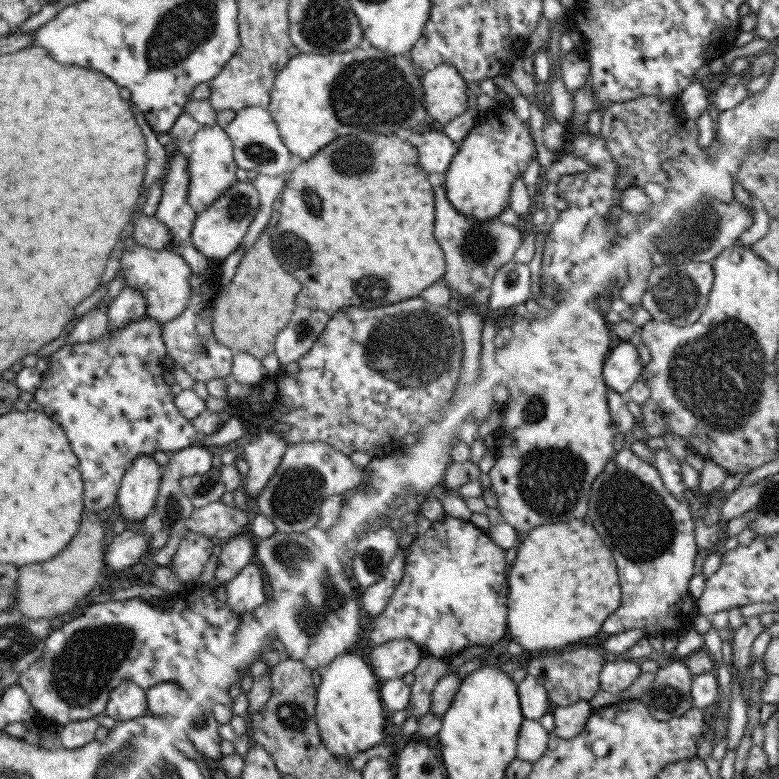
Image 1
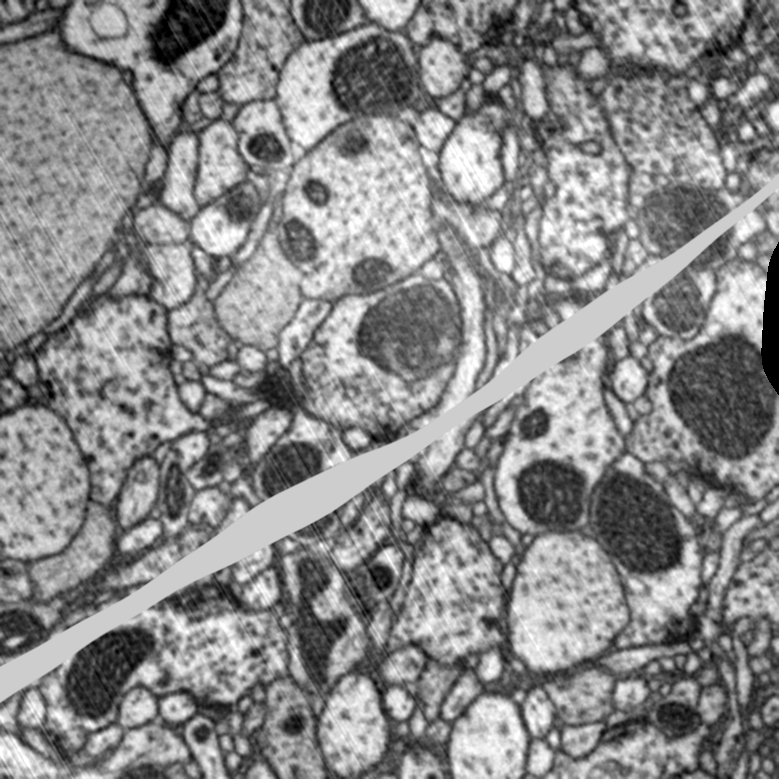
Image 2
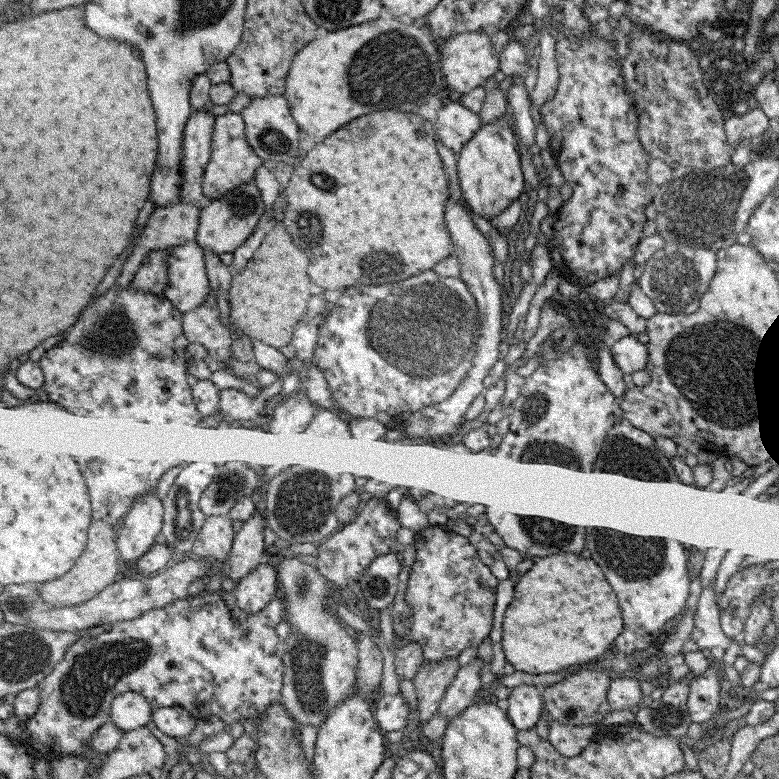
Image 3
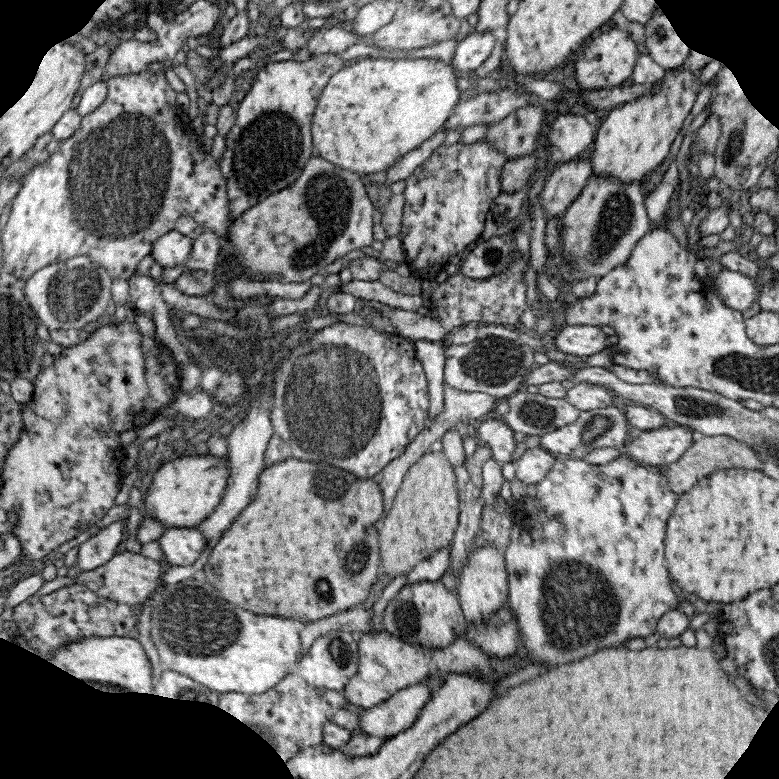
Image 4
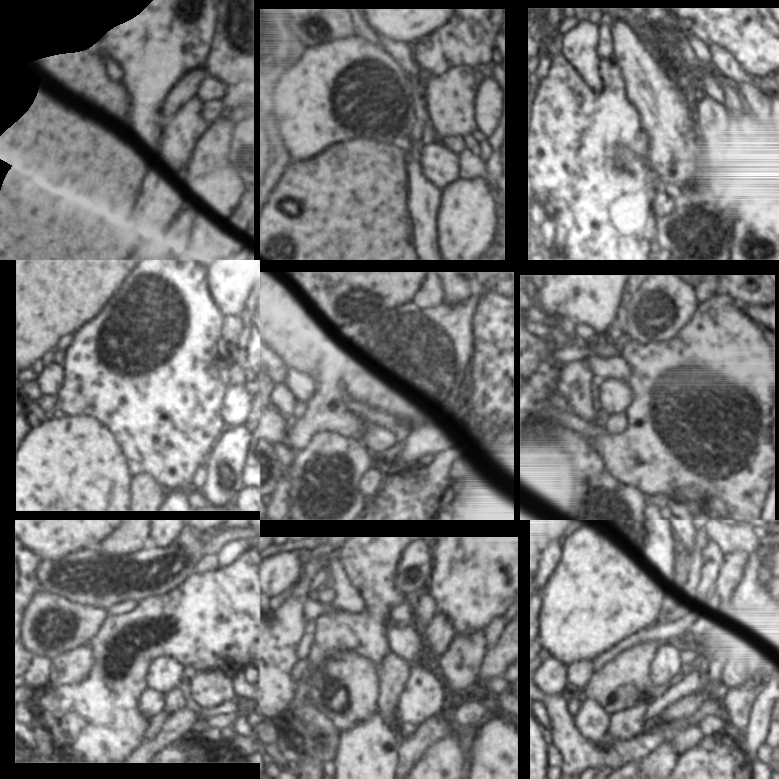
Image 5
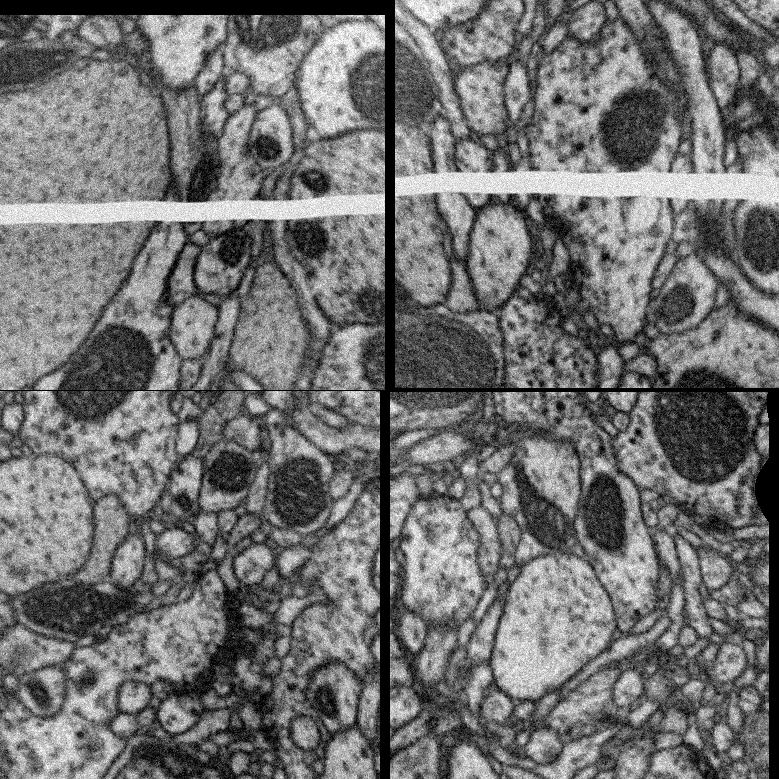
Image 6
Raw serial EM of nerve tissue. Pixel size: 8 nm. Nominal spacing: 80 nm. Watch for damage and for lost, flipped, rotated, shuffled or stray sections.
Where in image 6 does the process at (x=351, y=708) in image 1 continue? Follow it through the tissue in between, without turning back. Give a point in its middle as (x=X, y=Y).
(x=349, y=772)

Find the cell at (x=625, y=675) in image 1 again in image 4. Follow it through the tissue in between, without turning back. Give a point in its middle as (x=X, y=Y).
(x=374, y=15)

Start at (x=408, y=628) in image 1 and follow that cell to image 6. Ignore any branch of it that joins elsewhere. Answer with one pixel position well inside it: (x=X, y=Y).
(x=441, y=577)

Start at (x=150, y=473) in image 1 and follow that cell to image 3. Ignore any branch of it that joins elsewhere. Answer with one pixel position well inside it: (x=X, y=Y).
(x=136, y=534)

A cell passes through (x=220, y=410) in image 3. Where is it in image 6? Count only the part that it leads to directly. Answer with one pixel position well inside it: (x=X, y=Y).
(x=244, y=430)

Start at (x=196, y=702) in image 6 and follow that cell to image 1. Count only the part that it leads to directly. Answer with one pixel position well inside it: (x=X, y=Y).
(x=165, y=699)

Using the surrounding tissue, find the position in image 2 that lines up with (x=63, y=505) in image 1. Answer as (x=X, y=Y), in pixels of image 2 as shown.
(x=65, y=499)

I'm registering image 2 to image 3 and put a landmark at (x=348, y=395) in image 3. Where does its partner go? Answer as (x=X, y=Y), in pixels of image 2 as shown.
(x=338, y=399)

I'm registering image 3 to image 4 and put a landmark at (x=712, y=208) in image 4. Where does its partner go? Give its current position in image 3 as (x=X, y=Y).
(x=248, y=768)

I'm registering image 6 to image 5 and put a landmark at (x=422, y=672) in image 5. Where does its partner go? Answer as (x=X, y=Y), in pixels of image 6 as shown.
(x=394, y=677)

